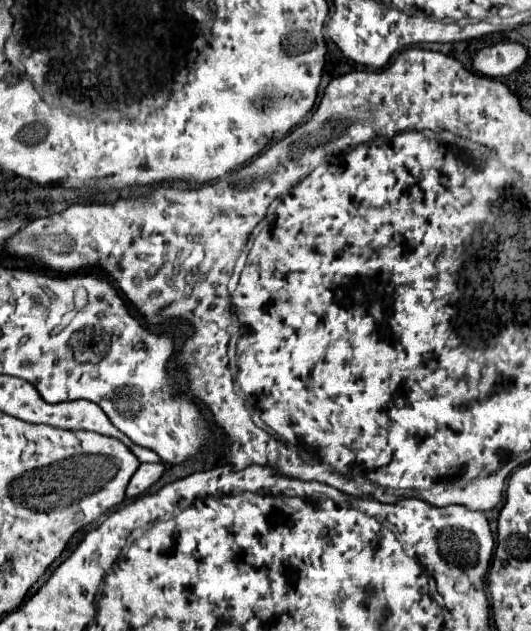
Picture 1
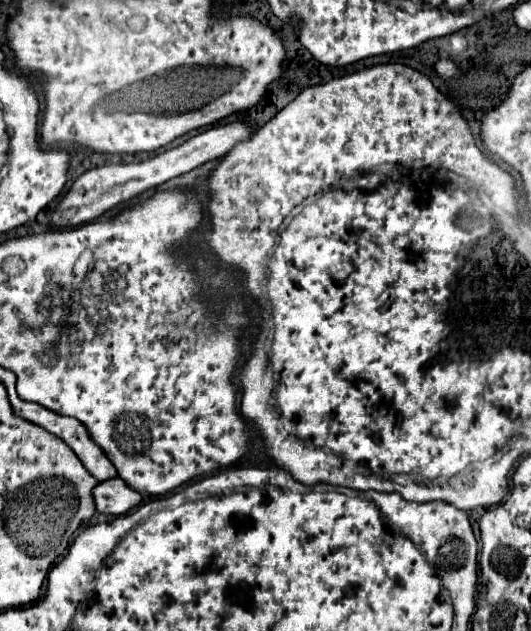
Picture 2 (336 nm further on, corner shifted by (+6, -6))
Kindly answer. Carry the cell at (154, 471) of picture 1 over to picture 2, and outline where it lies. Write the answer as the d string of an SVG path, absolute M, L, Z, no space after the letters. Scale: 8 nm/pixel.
M110 478L104 482L98 482L98 486L92 490L96 512L100 514L112 514L120 516L132 510L142 502L142 496L138 492L132 492L120 478Z

